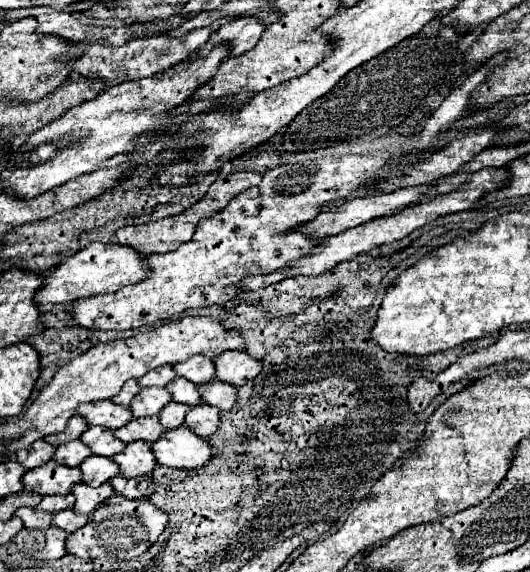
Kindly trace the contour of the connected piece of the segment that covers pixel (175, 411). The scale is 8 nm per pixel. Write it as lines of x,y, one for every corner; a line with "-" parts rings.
170,402
166,408
160,410
160,424
162,424
166,430
180,428
180,426
184,424
184,416
186,416
188,408
190,408
190,406
186,406
186,404

